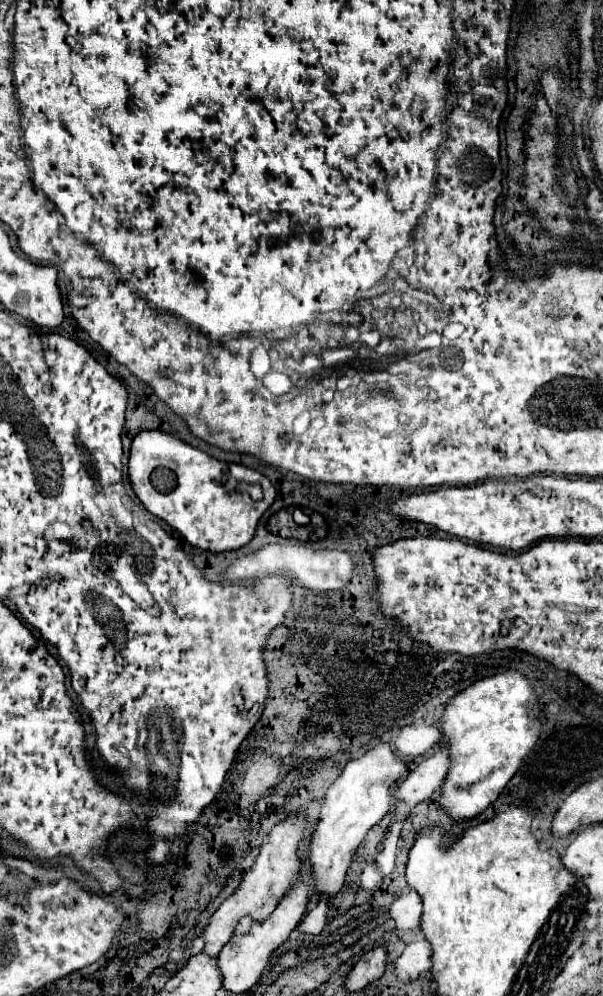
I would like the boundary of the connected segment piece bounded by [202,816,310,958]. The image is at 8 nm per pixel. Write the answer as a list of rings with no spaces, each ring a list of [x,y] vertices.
[[[298,816],[296,820],[286,818],[272,828],[272,832],[268,834],[268,840],[260,848],[260,854],[258,854],[252,870],[242,878],[242,884],[238,886],[238,890],[220,904],[220,908],[212,914],[208,926],[204,928],[202,938],[204,938],[204,952],[208,956],[212,956],[212,958],[218,956],[218,952],[234,936],[234,930],[244,916],[250,916],[256,922],[262,922],[264,916],[270,916],[270,912],[276,908],[280,898],[290,890],[290,886],[294,884],[294,880],[298,876],[298,870],[302,866],[298,848],[304,844],[304,838],[308,836],[308,828],[310,826],[302,816]]]

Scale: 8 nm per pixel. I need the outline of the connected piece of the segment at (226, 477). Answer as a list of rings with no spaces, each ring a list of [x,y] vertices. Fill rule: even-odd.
[[[160,430],[140,432],[132,440],[128,474],[132,490],[150,514],[168,522],[192,546],[210,552],[238,550],[240,546],[248,544],[260,516],[270,508],[276,496],[272,482],[260,472],[242,464],[220,462]],[[242,482],[258,482],[264,490],[264,498],[258,502],[250,500],[250,496],[240,488]],[[222,494],[230,496],[230,500],[222,500]]]

